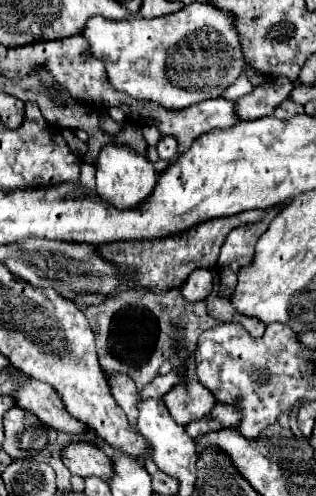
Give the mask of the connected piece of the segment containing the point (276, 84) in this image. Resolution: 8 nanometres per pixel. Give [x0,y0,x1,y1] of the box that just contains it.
[236,78,292,120]

